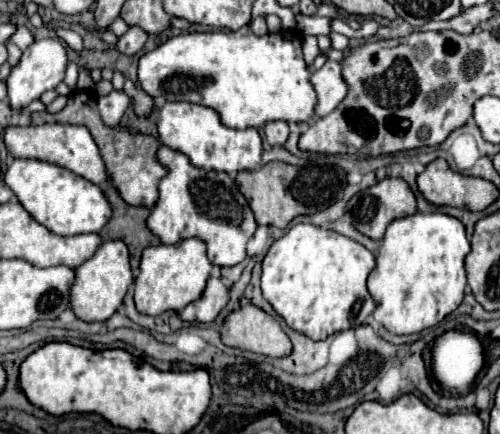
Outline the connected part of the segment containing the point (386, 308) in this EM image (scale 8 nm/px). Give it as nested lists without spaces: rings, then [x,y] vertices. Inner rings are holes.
[[[432,212],[394,220],[382,238],[376,268],[368,276],[368,292],[376,304],[374,320],[392,334],[416,334],[436,326],[464,298],[464,256],[468,252],[464,226],[452,216]]]

